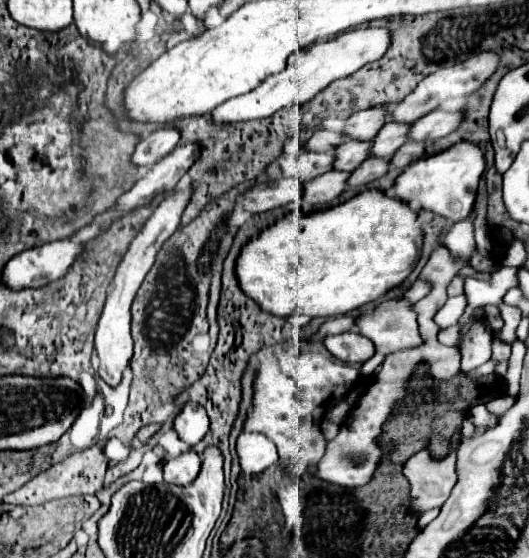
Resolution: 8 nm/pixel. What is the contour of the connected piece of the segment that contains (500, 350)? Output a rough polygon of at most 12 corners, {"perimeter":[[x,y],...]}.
{"perimeter":[[492,333],[492,359],[498,375],[506,373],[510,345]]}

